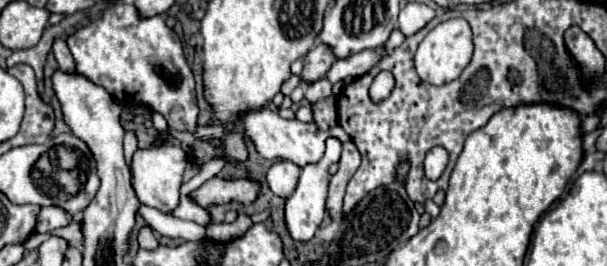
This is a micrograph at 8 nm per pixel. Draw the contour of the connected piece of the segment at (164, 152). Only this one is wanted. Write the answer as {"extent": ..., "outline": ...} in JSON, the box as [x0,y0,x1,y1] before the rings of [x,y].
{"extent":[133,145,187,215],"outline":[[[179,145],[173,147],[147,147],[143,151],[135,151],[133,155],[133,187],[139,203],[159,209],[165,215],[171,215],[179,205],[179,187],[183,183],[187,157]]]}

